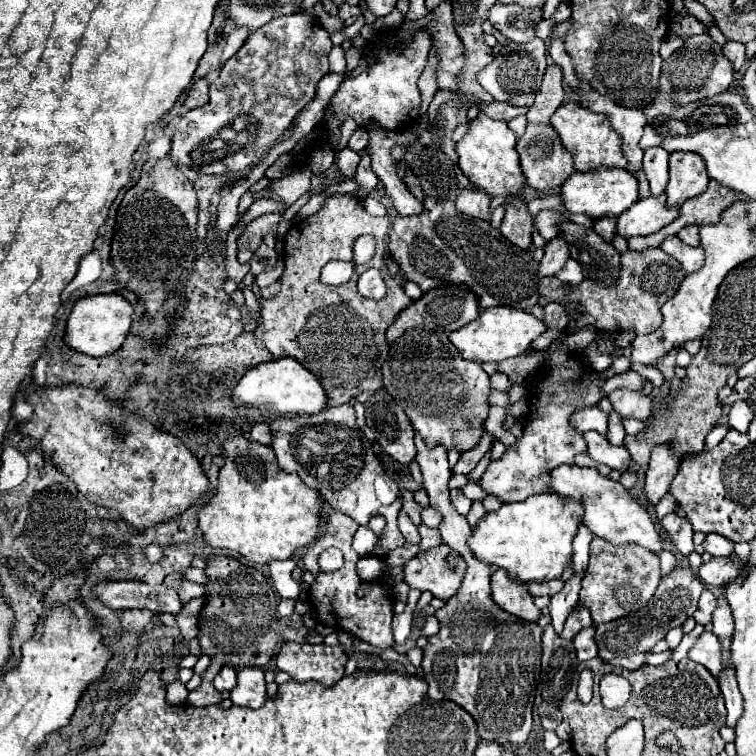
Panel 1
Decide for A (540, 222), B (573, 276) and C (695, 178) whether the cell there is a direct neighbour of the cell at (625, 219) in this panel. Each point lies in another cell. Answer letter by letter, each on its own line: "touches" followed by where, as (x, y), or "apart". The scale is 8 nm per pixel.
A: apart
B: apart
C: touches (665, 202)

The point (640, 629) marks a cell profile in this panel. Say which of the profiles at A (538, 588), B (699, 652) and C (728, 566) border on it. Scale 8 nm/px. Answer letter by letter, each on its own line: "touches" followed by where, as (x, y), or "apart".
A: apart
B: apart
C: touches (700, 579)

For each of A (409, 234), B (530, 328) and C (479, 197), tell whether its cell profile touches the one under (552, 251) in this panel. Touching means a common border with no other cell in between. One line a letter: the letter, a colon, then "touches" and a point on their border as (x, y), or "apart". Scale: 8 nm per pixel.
A: touches (537, 271)
B: apart
C: apart

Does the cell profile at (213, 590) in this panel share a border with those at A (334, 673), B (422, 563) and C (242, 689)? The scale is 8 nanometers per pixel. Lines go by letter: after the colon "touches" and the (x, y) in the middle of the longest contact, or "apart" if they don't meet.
A: touches (303, 642)
B: apart
C: touches (251, 666)

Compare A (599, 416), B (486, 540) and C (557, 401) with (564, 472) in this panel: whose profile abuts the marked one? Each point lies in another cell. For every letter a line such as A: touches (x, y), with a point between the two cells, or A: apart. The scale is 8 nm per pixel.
A: apart
B: touches (573, 500)
C: touches (553, 469)

